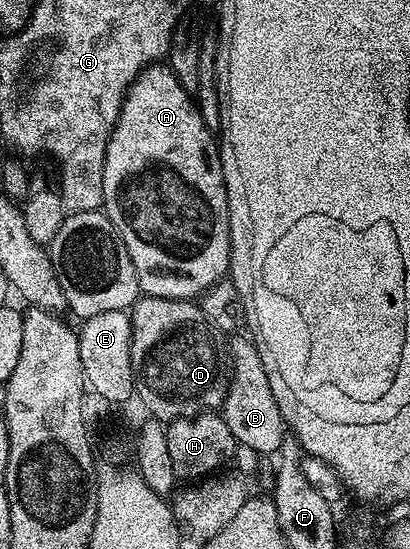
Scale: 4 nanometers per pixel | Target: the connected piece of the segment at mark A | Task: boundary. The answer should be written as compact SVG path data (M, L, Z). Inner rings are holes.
M153 65L144 68L140 72L140 76L128 87L128 93L124 96L124 104L120 106L120 116L106 145L102 193L104 194L102 210L108 216L108 220L116 226L120 240L124 242L130 253L130 261L134 261L140 290L144 295L192 301L203 295L204 291L210 289L219 279L225 278L229 274L232 242L228 232L228 194L224 184L224 166L220 160L218 139L202 121L199 106L194 102L193 96L179 84L178 77L168 65Z

